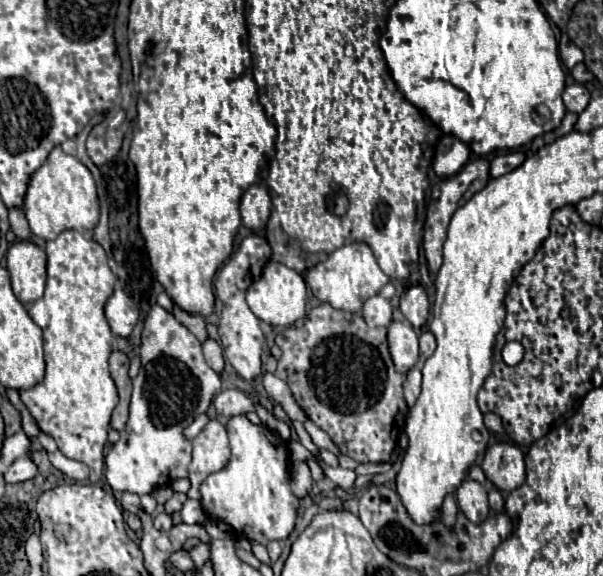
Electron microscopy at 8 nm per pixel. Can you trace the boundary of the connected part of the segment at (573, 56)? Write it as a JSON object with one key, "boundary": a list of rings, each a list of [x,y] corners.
{"boundary":[[[562,34],[562,40],[560,40],[560,58],[568,70],[572,70],[578,62],[584,60],[584,54],[580,54],[580,50],[576,46],[568,46],[566,34]]]}

